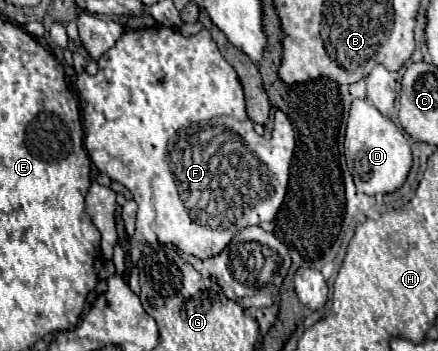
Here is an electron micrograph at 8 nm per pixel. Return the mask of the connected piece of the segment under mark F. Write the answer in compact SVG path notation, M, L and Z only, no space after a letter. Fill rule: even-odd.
M162 25L150 27L150 29L124 27L124 33L114 43L114 47L110 47L98 59L98 73L94 77L90 77L86 73L78 75L76 89L78 89L80 97L86 101L86 107L82 111L82 117L84 117L84 147L90 155L90 161L94 163L94 167L100 173L106 173L112 181L122 183L134 195L134 201L138 203L136 235L134 237L138 241L172 243L188 255L194 255L198 259L208 259L208 257L218 255L240 229L244 229L248 225L258 225L262 221L272 221L276 217L276 213L278 213L278 209L284 201L284 195L286 195L290 161L292 161L294 145L296 145L294 143L294 129L292 129L288 117L282 111L278 111L272 139L266 139L266 137L262 137L254 131L254 123L250 121L250 117L246 115L246 109L244 109L244 95L242 95L242 85L238 81L238 75L232 69L232 65L222 57L222 53L218 51L216 43L212 41L212 37L206 29L202 29L200 33L196 33L192 37L182 37L180 31L174 29L174 27L162 27Z

